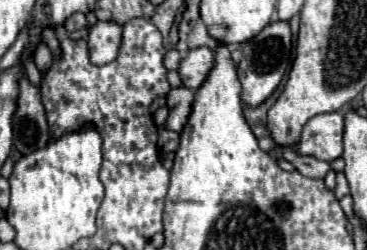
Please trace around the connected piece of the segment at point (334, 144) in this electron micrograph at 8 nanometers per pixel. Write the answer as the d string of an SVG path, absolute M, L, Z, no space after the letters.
M327 112L313 116L301 134L301 140L295 144L297 154L315 156L319 160L331 162L341 156L341 114Z

